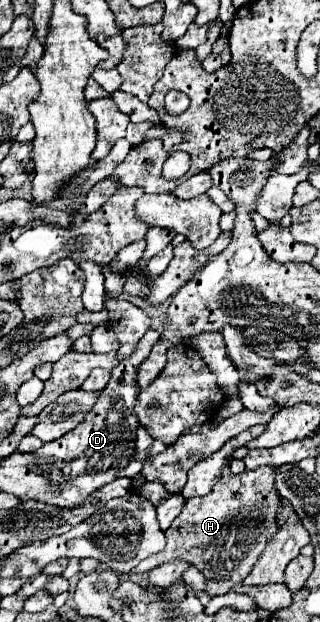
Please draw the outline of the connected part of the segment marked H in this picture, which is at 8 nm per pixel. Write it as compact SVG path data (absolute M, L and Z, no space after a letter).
M226 461L224 473L214 489L204 497L188 499L182 513L172 521L166 531L166 549L144 559L132 575L146 573L170 559L184 559L208 575L206 593L210 597L228 593L234 583L244 581L244 577L254 569L266 543L278 531L276 517L282 509L282 497L274 485L276 471L276 467L258 467L234 475L230 471L230 461Z

